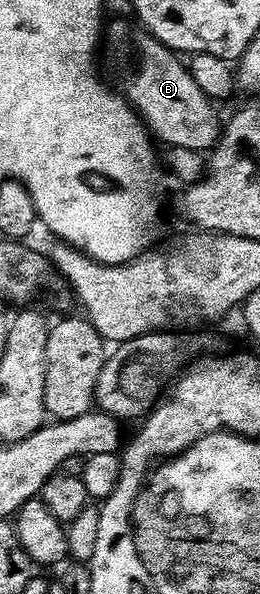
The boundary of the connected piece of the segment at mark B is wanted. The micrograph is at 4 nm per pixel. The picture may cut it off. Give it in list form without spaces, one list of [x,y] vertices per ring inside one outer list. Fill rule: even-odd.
[[[114,18],[104,28],[104,52],[106,48],[107,54],[110,55],[111,66],[118,68],[118,76],[122,79],[120,85],[122,95],[133,106],[142,123],[150,129],[150,135],[155,141],[163,140],[163,145],[171,148],[184,146],[188,150],[201,153],[213,149],[220,135],[220,120],[218,124],[218,116],[214,113],[215,105],[212,100],[203,90],[200,90],[200,86],[196,84],[189,67],[179,53],[166,44],[161,44],[151,32],[147,32],[137,23],[134,23],[135,25],[130,23],[134,22],[126,18]]]

